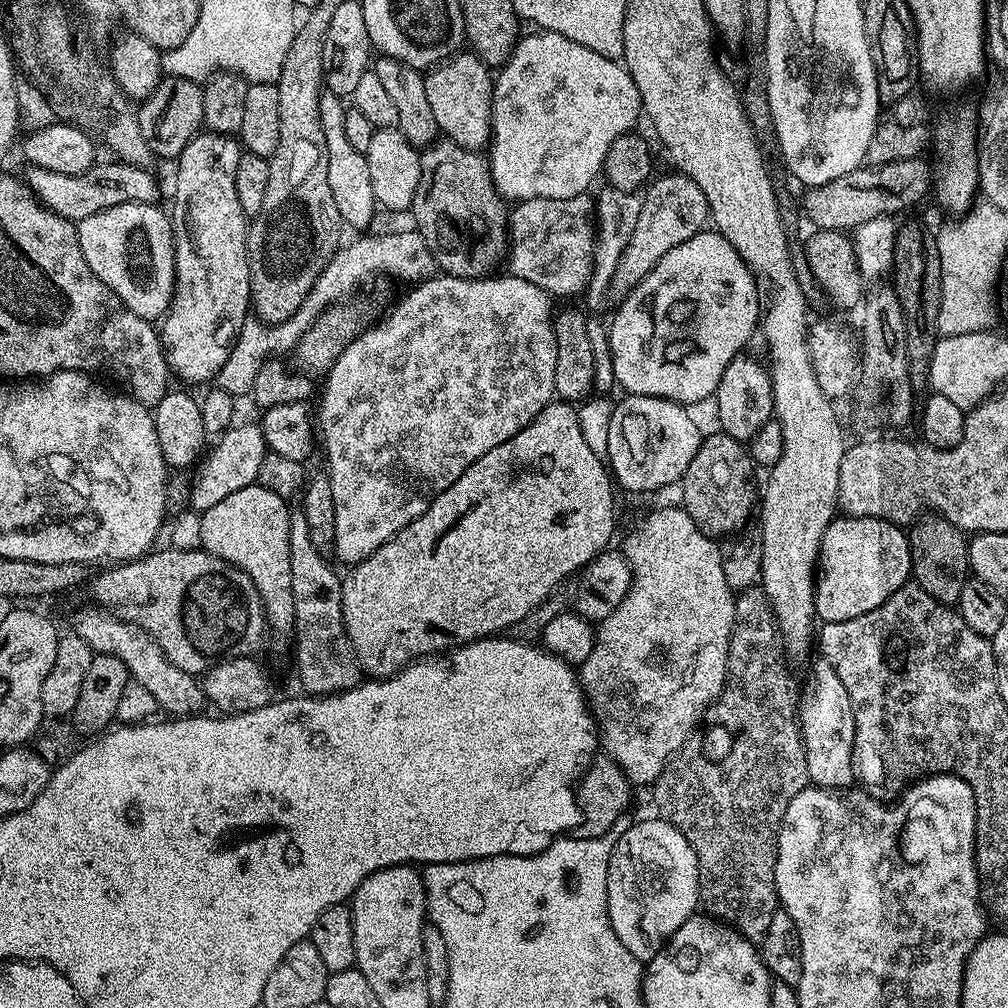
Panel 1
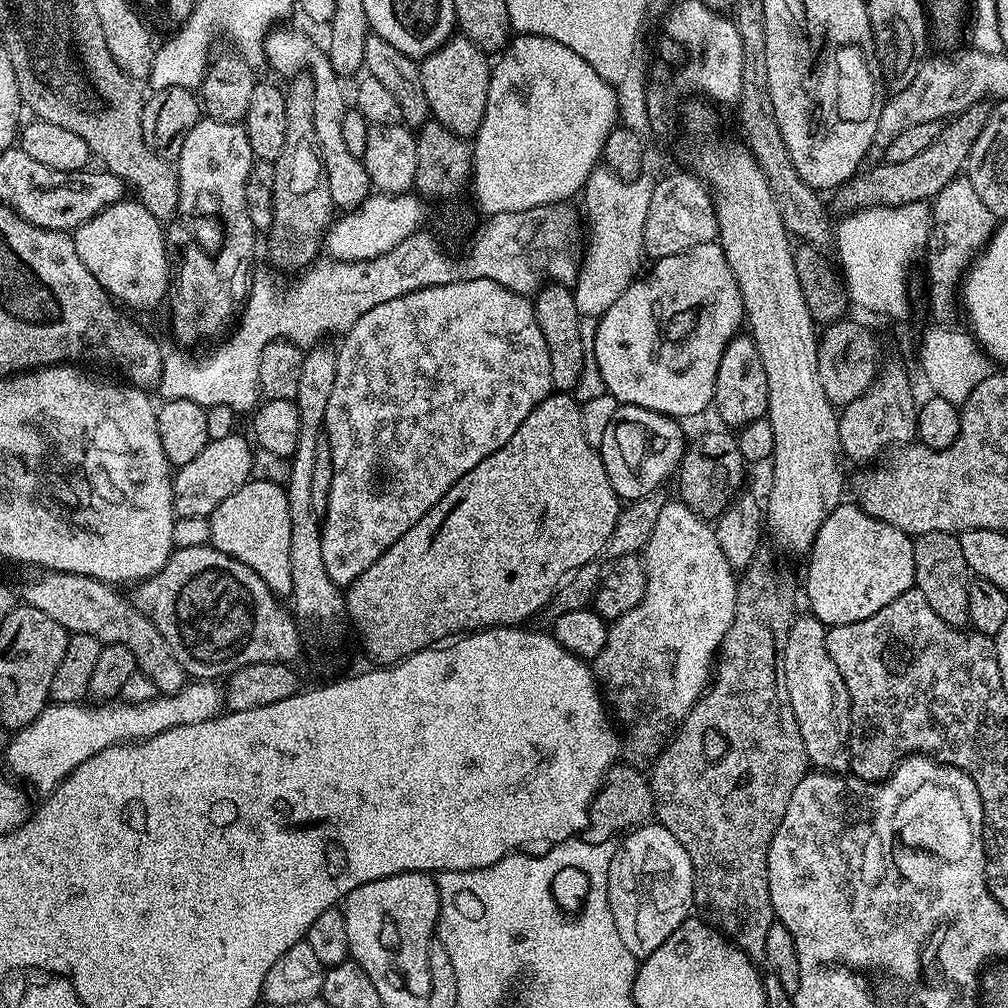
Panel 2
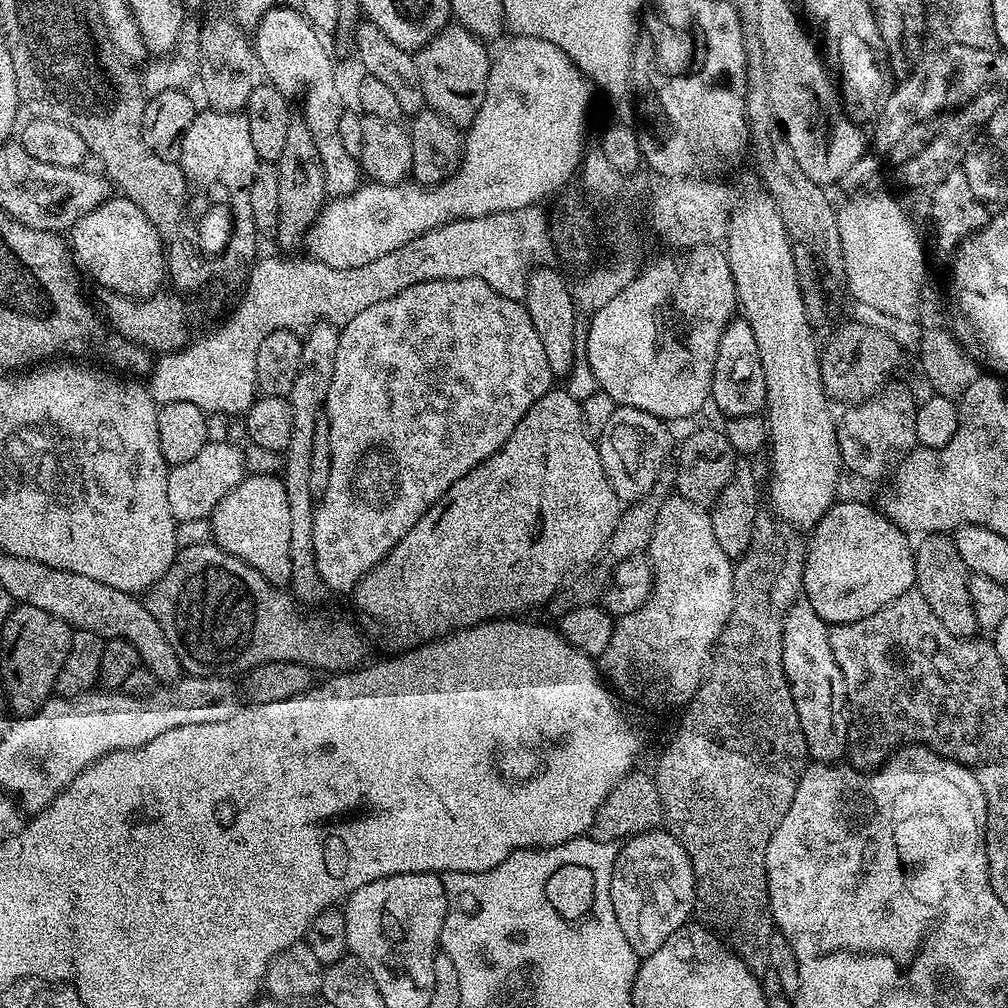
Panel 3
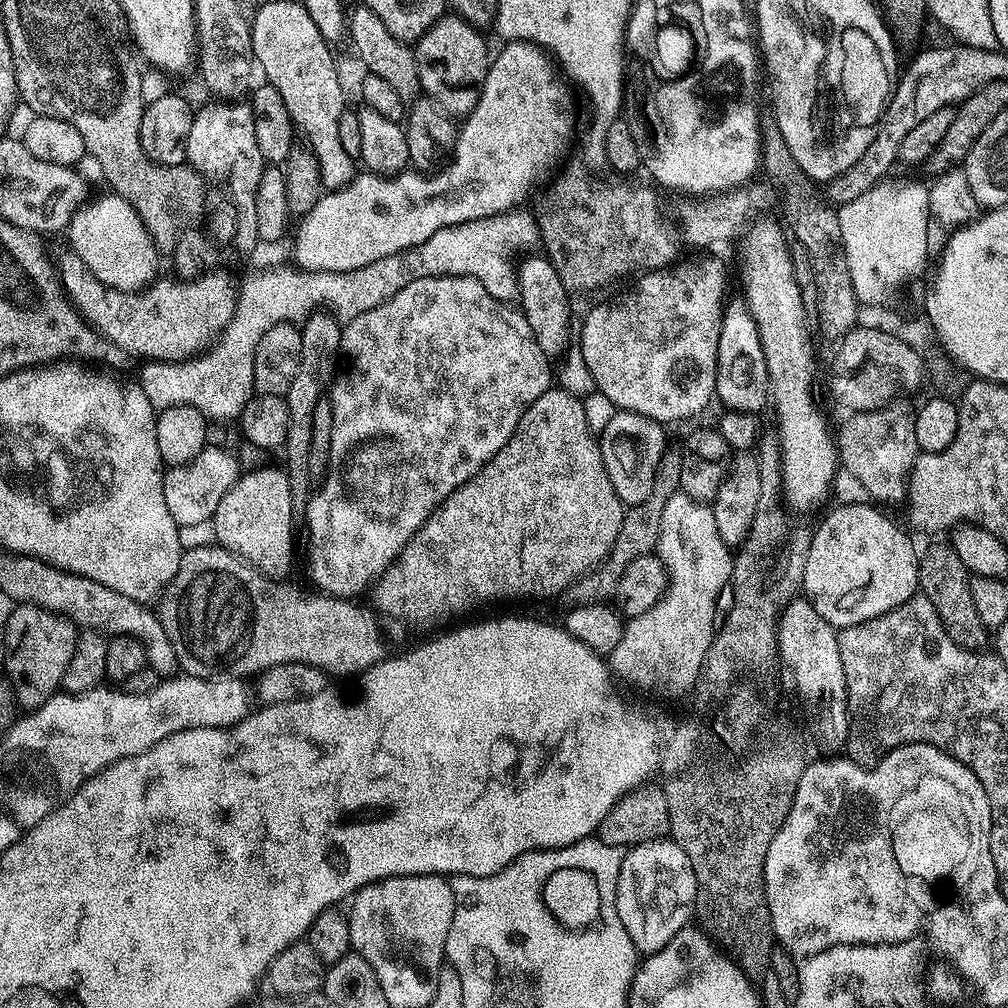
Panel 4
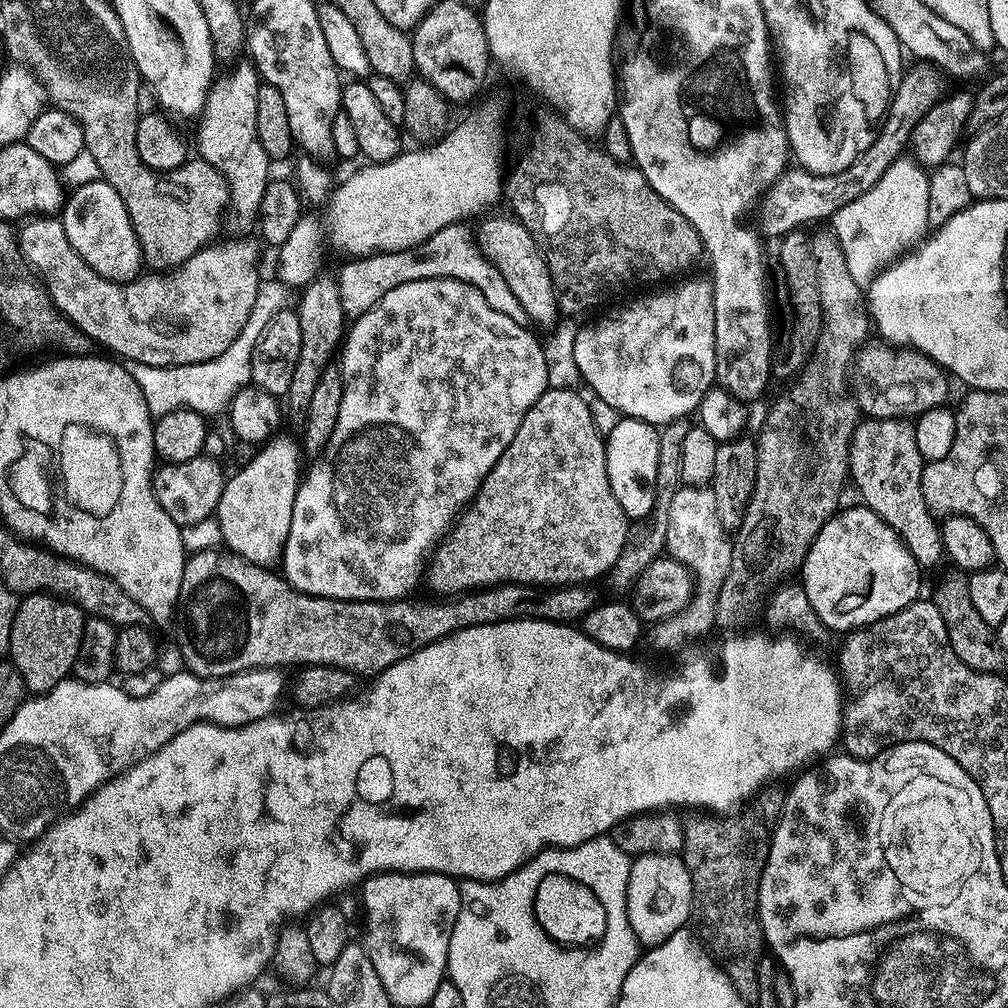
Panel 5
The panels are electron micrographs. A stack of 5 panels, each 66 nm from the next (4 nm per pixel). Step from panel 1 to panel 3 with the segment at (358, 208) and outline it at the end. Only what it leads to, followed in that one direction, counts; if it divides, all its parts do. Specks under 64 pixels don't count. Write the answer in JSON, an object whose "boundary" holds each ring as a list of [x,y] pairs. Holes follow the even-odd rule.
{"boundary":[[[273,6],[254,28],[256,57],[262,62],[267,83],[289,98],[304,92],[304,125],[310,130],[324,175],[324,190],[329,197],[339,198],[354,194],[362,183],[360,161],[346,150],[338,130],[338,118],[346,110],[336,81],[336,68],[324,49],[321,33],[313,28],[303,12],[292,8]]]}

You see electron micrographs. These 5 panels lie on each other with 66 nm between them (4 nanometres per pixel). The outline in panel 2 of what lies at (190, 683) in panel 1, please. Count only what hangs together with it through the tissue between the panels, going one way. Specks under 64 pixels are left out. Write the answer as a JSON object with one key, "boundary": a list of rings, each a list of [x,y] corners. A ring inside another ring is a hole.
{"boundary":[[[49,572],[40,574],[33,584],[28,584],[22,592],[23,603],[42,610],[49,618],[54,618],[69,634],[81,632],[97,636],[101,645],[121,644],[134,654],[137,669],[158,686],[161,694],[182,691],[186,683],[184,667],[174,658],[166,638],[158,634],[149,616],[143,616],[129,599],[119,596],[111,583],[95,580],[92,576],[79,576],[69,572]]]}

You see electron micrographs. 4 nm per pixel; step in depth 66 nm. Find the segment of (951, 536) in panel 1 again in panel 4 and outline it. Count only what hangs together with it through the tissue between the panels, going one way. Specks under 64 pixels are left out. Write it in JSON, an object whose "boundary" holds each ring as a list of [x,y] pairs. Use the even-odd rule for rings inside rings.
{"boundary":[[[951,543],[932,544],[928,549],[923,549],[918,560],[920,566],[919,591],[938,610],[938,618],[950,634],[952,641],[958,646],[969,650],[984,650],[990,644],[990,629],[978,618],[978,610],[974,610],[974,601],[970,595],[969,571],[962,566],[962,558],[954,554]]]}

